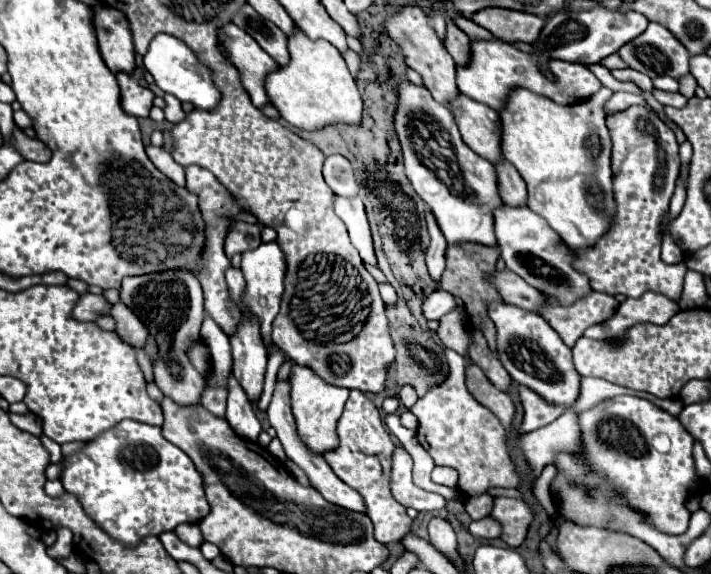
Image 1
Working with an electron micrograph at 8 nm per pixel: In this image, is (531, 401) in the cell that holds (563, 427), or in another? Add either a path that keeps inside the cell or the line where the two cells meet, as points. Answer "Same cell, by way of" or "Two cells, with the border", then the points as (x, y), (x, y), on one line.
Two cells, with the border (523, 434), (536, 431), (541, 427), (549, 425), (549, 423), (555, 421), (555, 419), (558, 419), (564, 413), (564, 408)

